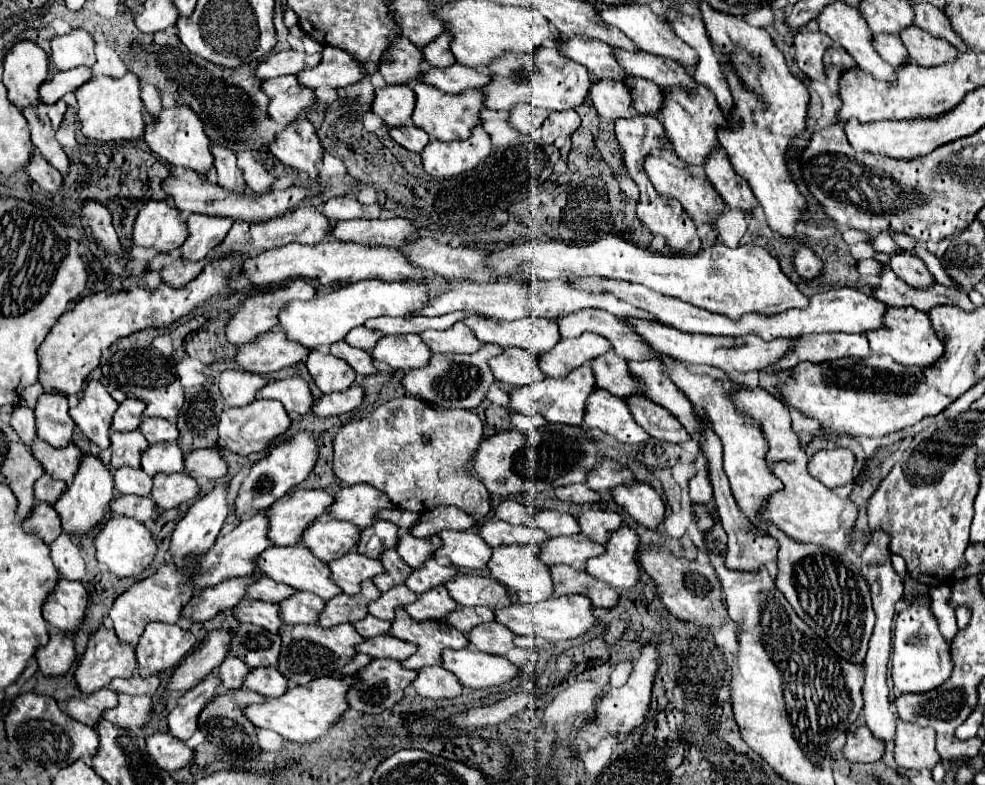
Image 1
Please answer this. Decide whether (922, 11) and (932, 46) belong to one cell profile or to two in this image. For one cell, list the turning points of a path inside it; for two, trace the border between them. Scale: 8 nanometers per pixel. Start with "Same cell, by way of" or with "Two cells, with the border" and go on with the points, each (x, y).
Two cells, with the border (913, 25), (917, 25), (924, 31), (929, 31), (932, 35), (939, 38), (947, 39), (947, 42), (950, 42), (951, 46), (957, 48), (960, 53)

